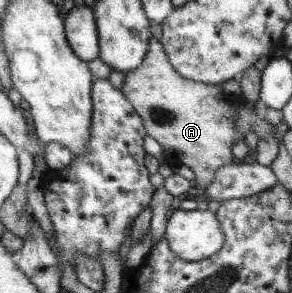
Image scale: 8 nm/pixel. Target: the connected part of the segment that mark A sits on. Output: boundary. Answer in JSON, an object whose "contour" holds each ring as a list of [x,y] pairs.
{"contour":[[[154,37],[149,41],[149,50],[139,68],[124,75],[123,89],[125,98],[131,103],[135,113],[141,117],[146,135],[150,135],[163,147],[164,154],[170,163],[185,165],[195,174],[193,179],[196,191],[204,192],[212,184],[217,171],[225,165],[231,165],[235,161],[232,150],[233,145],[241,139],[245,139],[244,133],[236,127],[236,111],[233,102],[236,97],[227,96],[221,86],[206,85],[200,82],[187,80],[181,77],[167,58],[161,41]]]}

